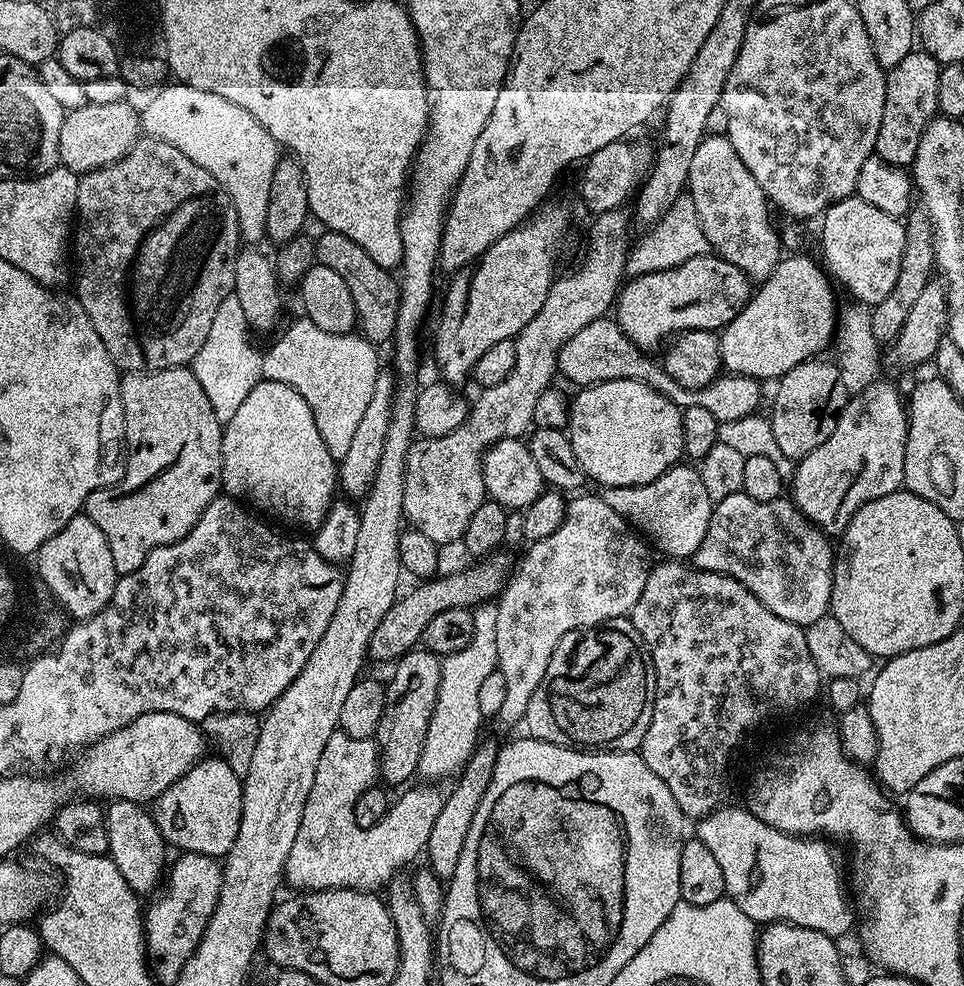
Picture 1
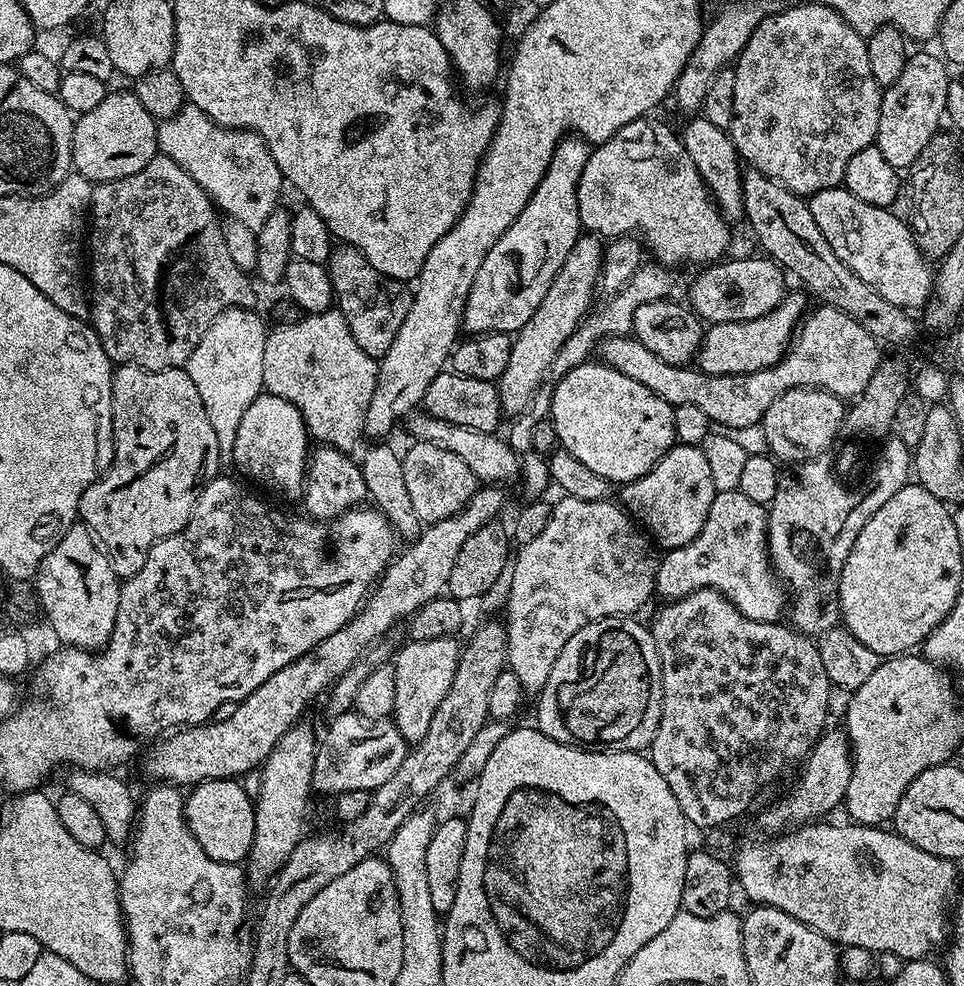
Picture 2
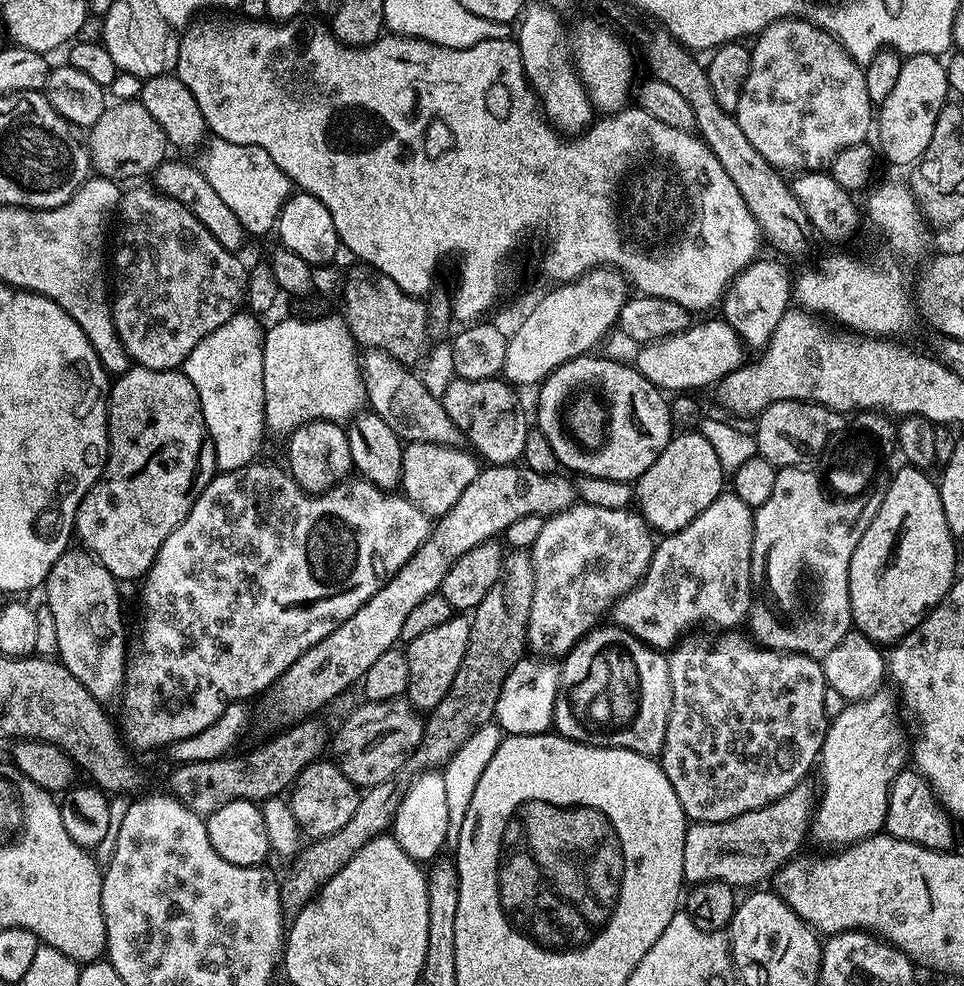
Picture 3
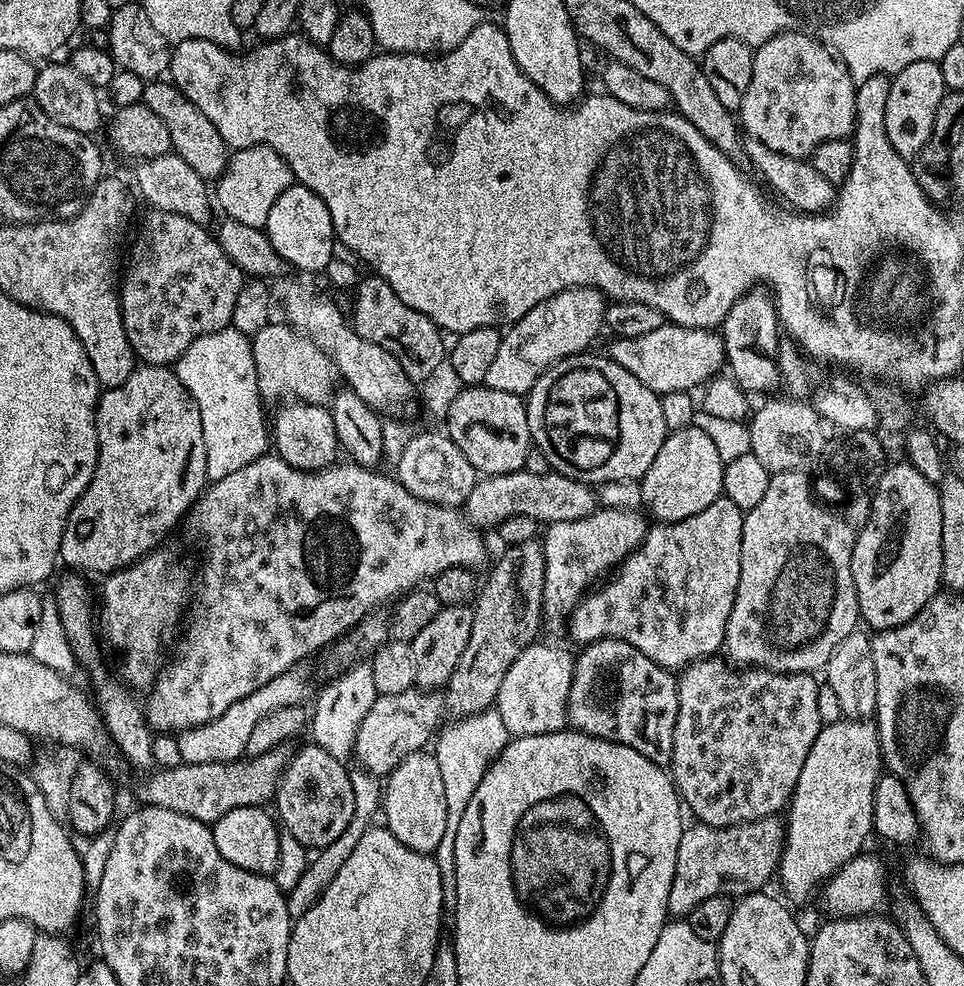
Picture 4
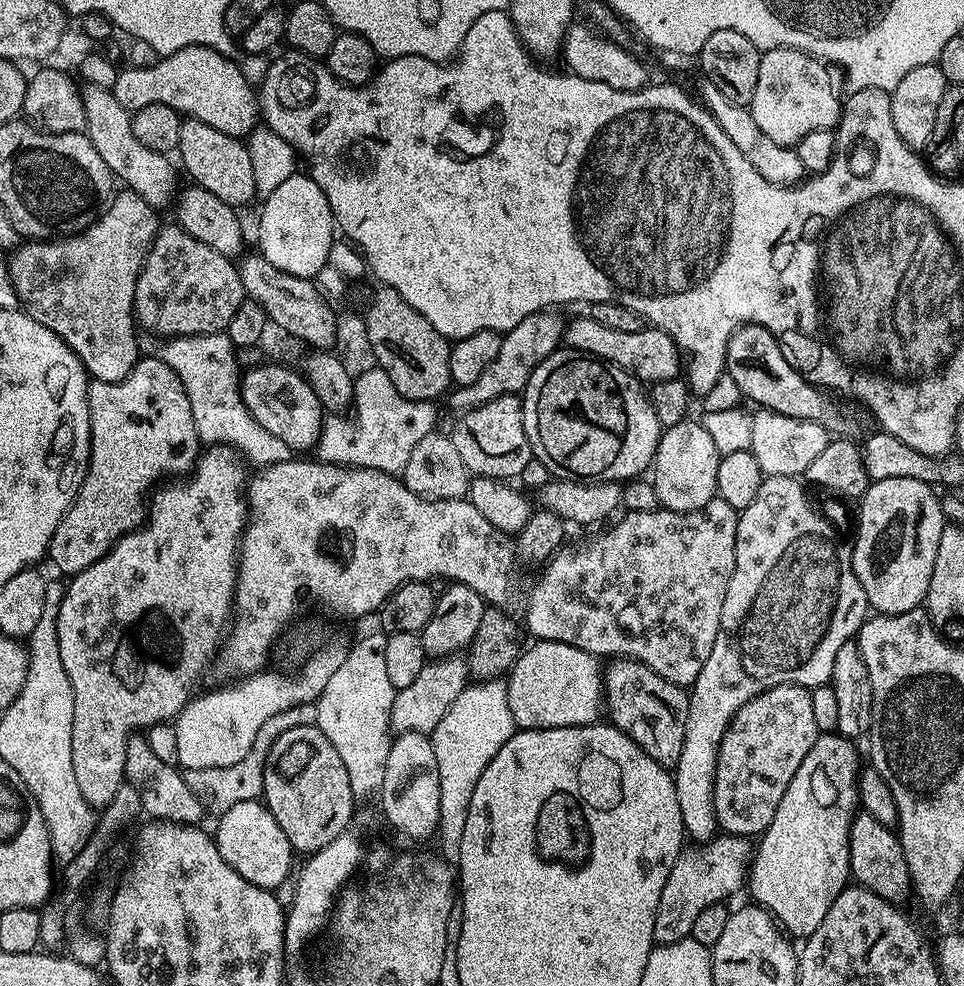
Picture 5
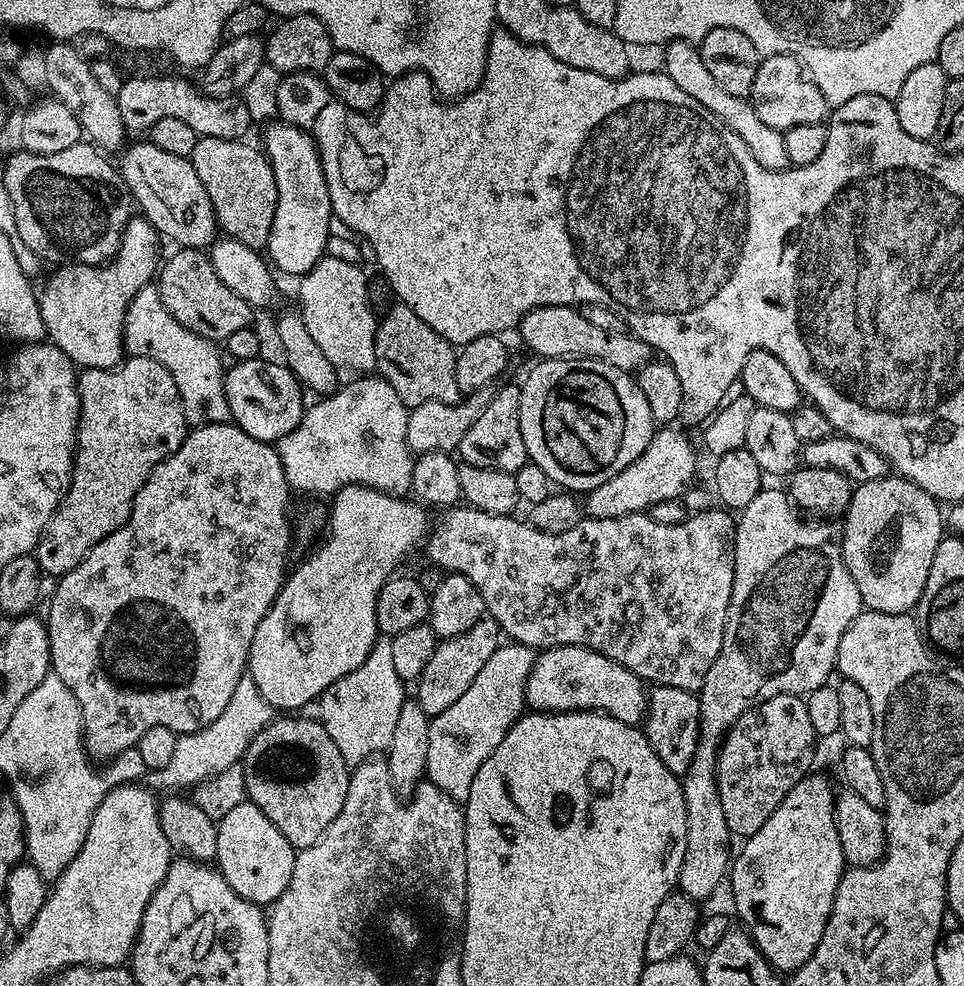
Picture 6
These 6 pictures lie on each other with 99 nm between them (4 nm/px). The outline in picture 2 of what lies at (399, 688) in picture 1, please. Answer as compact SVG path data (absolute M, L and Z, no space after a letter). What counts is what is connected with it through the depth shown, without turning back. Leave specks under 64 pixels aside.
M447 636L446 638L430 638L429 640L409 639L408 644L400 648L400 653L394 656L394 710L391 721L402 734L402 738L410 746L422 742L426 738L426 730L430 730L430 722L438 710L442 698L446 698L446 690L450 690L450 682L454 682L454 670L460 661L461 645Z

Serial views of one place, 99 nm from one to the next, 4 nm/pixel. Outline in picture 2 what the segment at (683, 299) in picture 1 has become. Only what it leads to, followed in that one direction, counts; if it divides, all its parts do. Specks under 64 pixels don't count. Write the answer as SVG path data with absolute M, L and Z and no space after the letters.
M728 260L713 262L696 276L696 281L688 288L690 307L701 320L709 325L726 322L746 322L762 318L777 307L786 294L784 279L786 273L774 260Z

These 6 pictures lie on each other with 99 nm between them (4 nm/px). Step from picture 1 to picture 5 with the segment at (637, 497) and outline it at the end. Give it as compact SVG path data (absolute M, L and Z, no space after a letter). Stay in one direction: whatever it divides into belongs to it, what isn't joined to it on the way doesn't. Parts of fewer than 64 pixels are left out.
M685 418L676 426L665 429L660 435L659 446L656 448L652 463L652 475L654 476L651 475L650 481L655 488L658 503L665 511L698 512L716 496L718 462L721 454L701 421L692 419Z

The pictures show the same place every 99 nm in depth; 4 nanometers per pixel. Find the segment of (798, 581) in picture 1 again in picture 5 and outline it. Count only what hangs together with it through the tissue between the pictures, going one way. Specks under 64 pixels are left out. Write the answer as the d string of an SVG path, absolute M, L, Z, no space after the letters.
M715 498L715 499L713 499L713 500L711 500L711 501L710 501L710 502L709 502L709 504L708 504L708 505L706 505L706 506L705 506L705 507L704 507L704 508L703 508L703 509L701 509L701 510L700 510L700 511L698 511L698 512L669 512L669 511L665 511L665 510L655 510L655 511L653 511L653 512L631 512L631 511L629 511L629 512L628 512L628 513L627 513L627 514L624 514L624 517L622 517L622 518L621 518L621 520L620 520L620 521L618 521L618 522L617 522L617 524L616 524L616 525L614 525L614 526L613 526L613 528L608 528L608 527L605 527L605 528L604 528L604 529L603 529L603 530L600 530L600 531L604 531L604 530L605 530L605 532L600 532L600 533L598 533L598 534L597 534L597 536L592 536L592 537L590 537L590 538L589 538L589 540L588 540L588 541L586 541L586 542L585 542L585 544L576 544L576 545L574 545L574 546L573 546L573 548L568 548L568 547L569 547L569 546L564 546L564 547L561 547L561 549L560 549L560 551L559 551L559 552L557 552L557 553L556 553L556 555L555 555L555 556L553 556L553 557L551 557L551 559L549 559L549 560L548 560L548 561L547 561L547 563L545 563L545 564L544 564L544 565L543 565L543 567L541 567L541 568L540 568L540 569L539 569L539 572L540 572L540 571L541 571L541 572L540 572L540 577L538 577L538 578L537 578L537 580L536 580L536 581L534 581L534 582L533 582L533 584L532 584L532 593L530 593L530 594L529 594L529 596L528 596L528 601L526 601L526 602L525 602L525 604L524 604L524 620L523 620L523 619L522 619L522 624L523 624L523 627L524 627L524 628L525 628L525 629L526 629L526 632L527 632L527 635L528 635L528 632L529 632L529 634L530 634L530 635L532 635L532 638L535 638L535 639L536 639L536 640L537 640L537 641L539 641L539 640L553 640L553 641L554 641L554 642L560 642L560 643L569 643L569 644L570 644L570 646L576 646L576 647L578 647L578 648L579 648L579 649L580 649L580 650L584 650L584 651L588 651L588 652L589 652L589 654L591 654L591 655L592 655L592 656L595 656L595 657L597 657L597 658L604 658L604 656L608 656L608 657L607 657L607 658L623 658L623 659L625 659L625 660L637 660L637 662L638 662L638 663L639 663L639 664L644 664L644 665L645 665L645 666L646 666L646 667L647 667L647 668L649 668L649 669L650 669L650 670L654 670L654 671L655 671L655 672L657 672L657 674L658 674L658 675L660 675L660 676L661 676L661 677L662 677L662 678L666 678L666 679L667 679L667 680L669 680L669 681L670 681L670 682L674 682L674 683L675 683L675 684L678 684L678 685L681 685L681 686L691 686L691 684L693 684L693 683L694 683L694 681L695 681L695 680L696 680L696 679L697 679L697 678L698 678L698 674L699 674L699 673L700 673L700 671L701 671L701 670L702 670L702 666L706 666L706 658L710 658L710 650L711 650L711 648L712 648L712 647L713 647L713 646L714 646L714 638L718 638L718 630L719 630L719 629L720 629L720 619L721 619L721 618L722 618L722 598L726 598L726 586L727 586L727 585L728 585L728 583L729 583L729 582L730 582L730 574L734 574L734 546L735 546L735 545L736 545L736 531L737 531L737 530L738 530L738 522L739 522L739 521L740 521L740 518L739 518L739 515L738 515L738 512L737 512L737 509L734 509L734 508L732 508L732 507L731 507L731 506L730 506L730 502L722 502L722 501L721 501L721 500L719 500L719 498Z

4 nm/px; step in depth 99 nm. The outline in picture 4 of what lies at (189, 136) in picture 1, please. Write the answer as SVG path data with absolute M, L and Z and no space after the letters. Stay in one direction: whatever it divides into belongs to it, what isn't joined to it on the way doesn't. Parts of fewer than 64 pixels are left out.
M255 144L249 148L235 149L229 155L228 167L214 184L214 200L227 219L242 222L242 226L263 229L268 223L274 202L278 202L282 190L286 190L293 182L288 161L270 146Z

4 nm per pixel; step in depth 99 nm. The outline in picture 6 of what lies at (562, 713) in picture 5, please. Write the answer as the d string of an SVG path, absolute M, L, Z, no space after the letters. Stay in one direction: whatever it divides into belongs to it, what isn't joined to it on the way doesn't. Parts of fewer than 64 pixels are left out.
M564 646L548 648L537 655L525 692L525 703L531 711L539 712L606 712L623 724L643 725L648 710L648 692L641 680L626 666L586 647Z

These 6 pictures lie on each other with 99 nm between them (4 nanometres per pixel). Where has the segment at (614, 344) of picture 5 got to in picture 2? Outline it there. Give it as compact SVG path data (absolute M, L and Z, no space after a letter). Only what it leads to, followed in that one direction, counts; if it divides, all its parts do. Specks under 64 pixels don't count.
M789 291L780 304L766 314L762 314L762 318L711 325L705 331L704 341L700 344L698 353L700 371L715 376L733 376L757 372L777 364L788 351L798 331L798 325L806 315L805 293L800 292Z

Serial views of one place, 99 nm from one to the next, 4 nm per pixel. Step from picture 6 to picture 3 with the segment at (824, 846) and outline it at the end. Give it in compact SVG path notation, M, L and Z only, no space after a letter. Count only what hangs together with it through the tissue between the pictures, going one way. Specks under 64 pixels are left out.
M884 691L845 703L842 714L829 723L818 761L824 788L822 784L822 797L810 829L813 837L832 844L828 846L855 844L884 828L892 783L898 773L905 771L904 763L909 763L910 740L908 744L908 736L900 725L897 693Z

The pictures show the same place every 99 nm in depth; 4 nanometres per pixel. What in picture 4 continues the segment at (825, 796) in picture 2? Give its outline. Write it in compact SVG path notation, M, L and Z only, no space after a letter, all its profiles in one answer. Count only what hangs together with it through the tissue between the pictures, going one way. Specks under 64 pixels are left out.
M779 815L758 818L750 822L742 822L725 828L715 828L699 822L685 827L682 838L678 842L678 862L674 862L674 878L670 882L670 898L668 899L668 914L672 918L687 917L698 902L706 898L725 894L747 894L765 887L768 879L775 877L780 864L780 855L784 853L784 833L786 824Z

